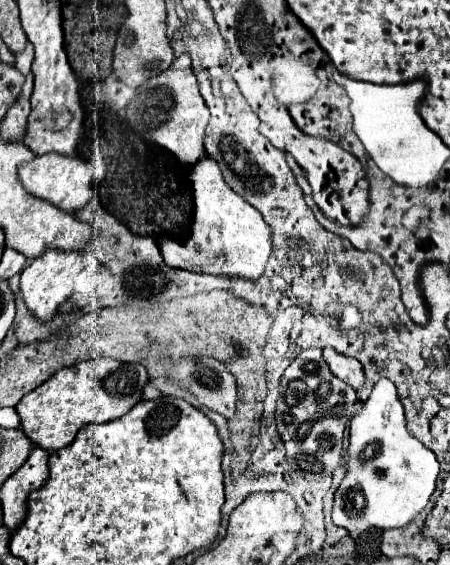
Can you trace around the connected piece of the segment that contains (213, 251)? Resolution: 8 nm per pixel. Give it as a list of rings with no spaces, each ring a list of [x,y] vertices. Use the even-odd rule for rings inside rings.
[[[208,155],[188,167],[188,179],[194,189],[194,219],[186,239],[164,237],[164,241],[160,241],[164,263],[192,273],[238,275],[256,281],[264,273],[266,261],[272,253],[272,231],[260,211],[226,185],[220,165]]]

